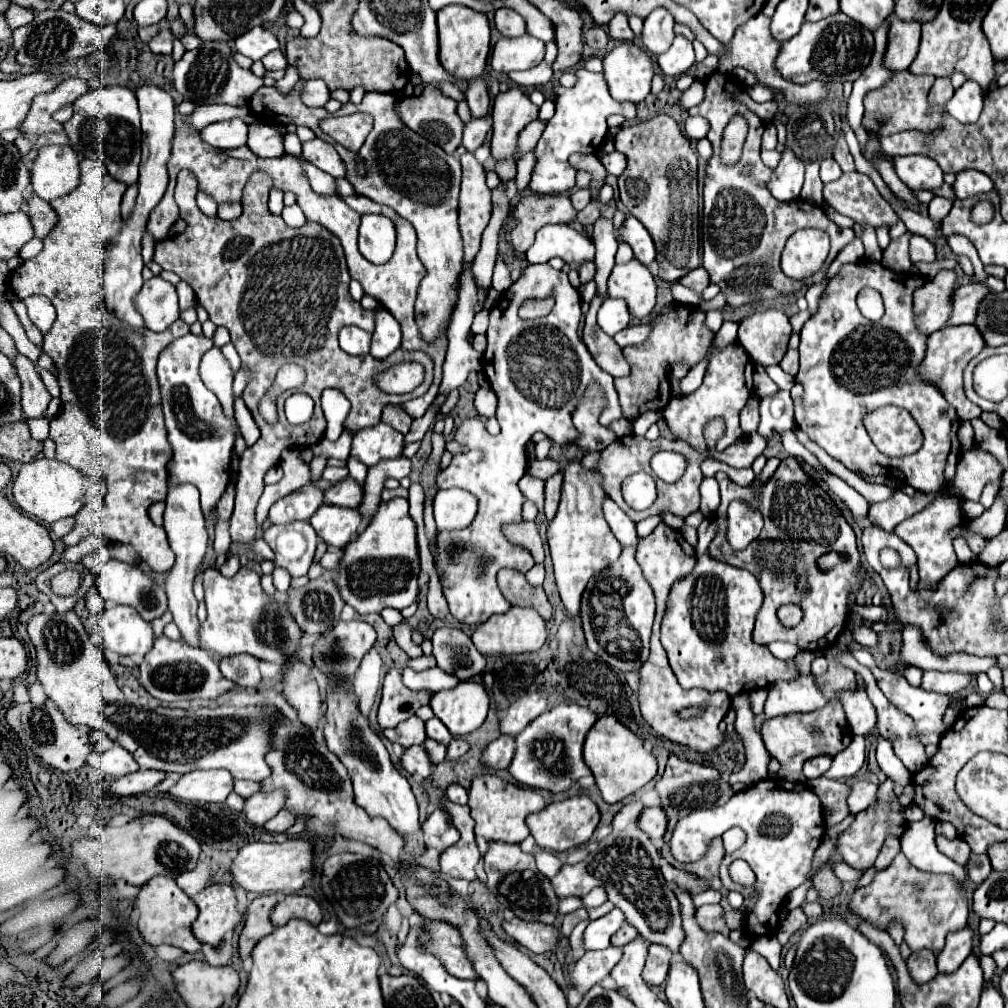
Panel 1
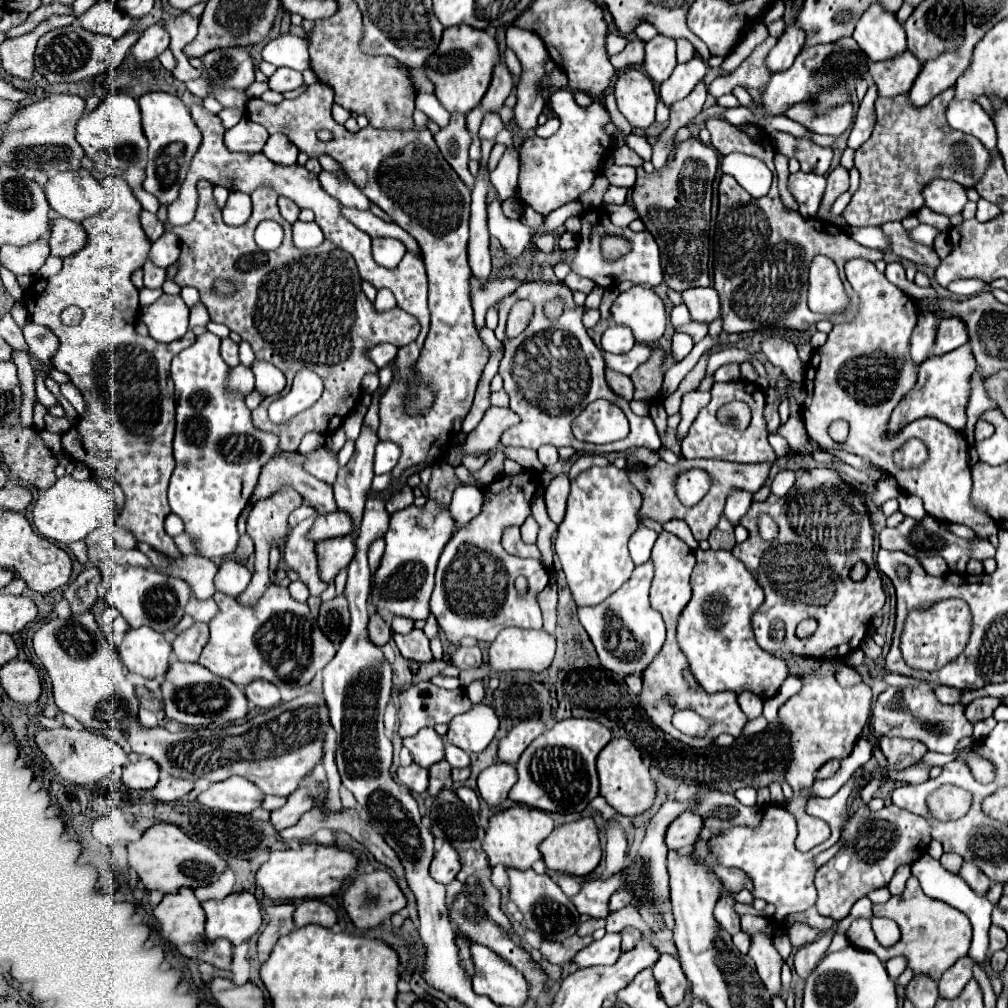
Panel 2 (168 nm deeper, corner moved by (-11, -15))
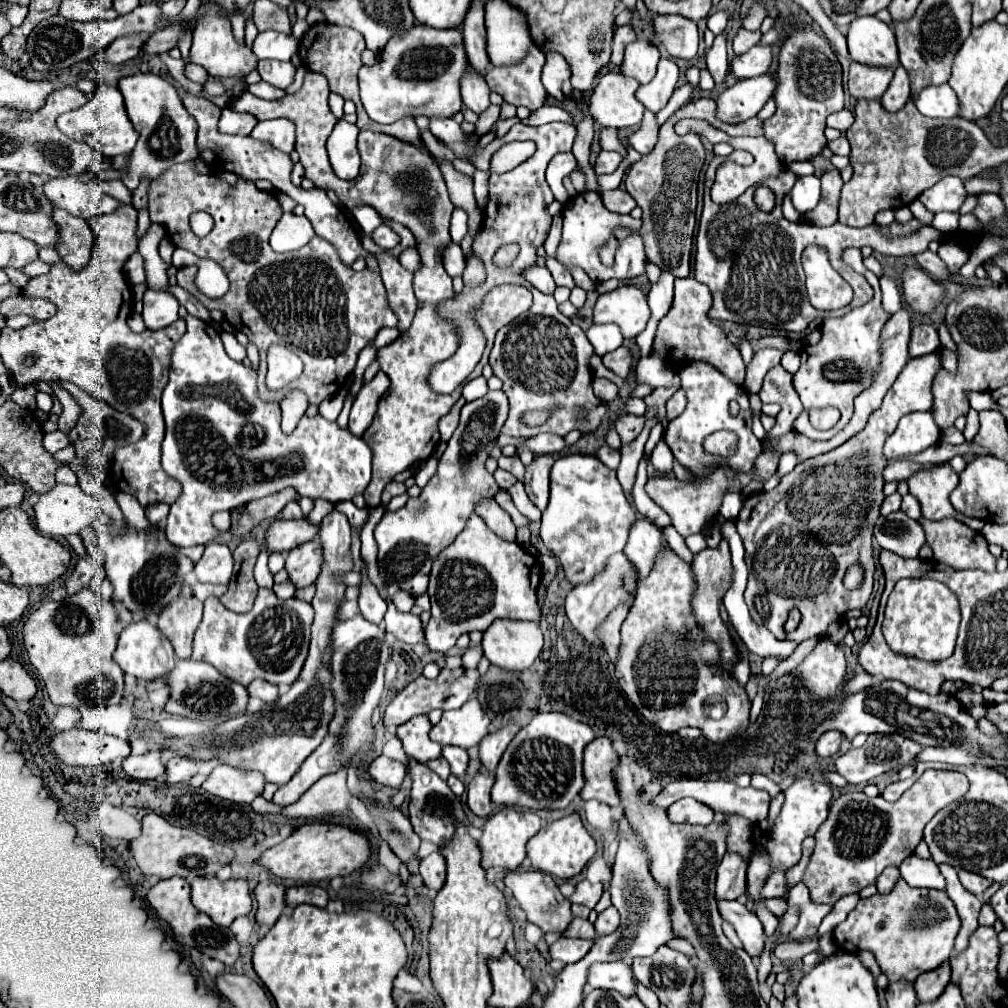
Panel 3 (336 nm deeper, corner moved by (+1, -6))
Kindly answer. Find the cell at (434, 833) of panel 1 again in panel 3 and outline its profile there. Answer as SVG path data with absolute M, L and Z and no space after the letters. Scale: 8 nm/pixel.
M440 851L430 853L428 857L424 857L420 861L420 875L424 885L432 891L438 893L444 887L444 879L446 879L446 863Z

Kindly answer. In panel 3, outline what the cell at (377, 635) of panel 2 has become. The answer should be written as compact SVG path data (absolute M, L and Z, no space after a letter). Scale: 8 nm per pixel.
M368 581L362 583L358 603L360 603L360 613L364 615L364 619L368 619L372 623L380 623L384 619L386 601L380 597L376 587L372 587L372 583L368 583Z

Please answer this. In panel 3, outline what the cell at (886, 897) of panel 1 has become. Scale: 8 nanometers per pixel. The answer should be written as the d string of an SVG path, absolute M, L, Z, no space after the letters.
M904 879L888 895L872 895L860 899L858 907L834 929L834 943L838 949L856 953L860 949L872 951L888 983L914 983L920 973L932 971L950 959L954 939L960 929L960 917L946 891L912 889Z

